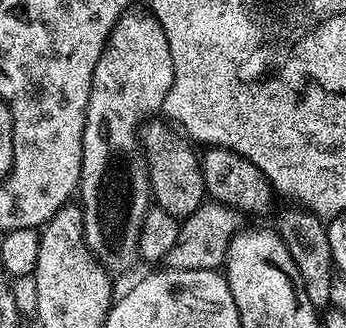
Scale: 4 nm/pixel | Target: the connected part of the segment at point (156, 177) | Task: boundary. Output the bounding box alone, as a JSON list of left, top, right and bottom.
[139,120,207,220]

